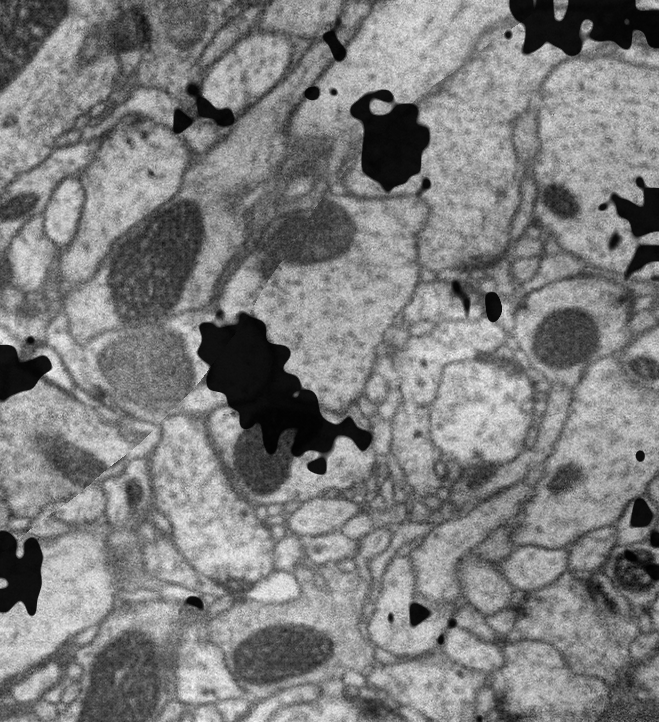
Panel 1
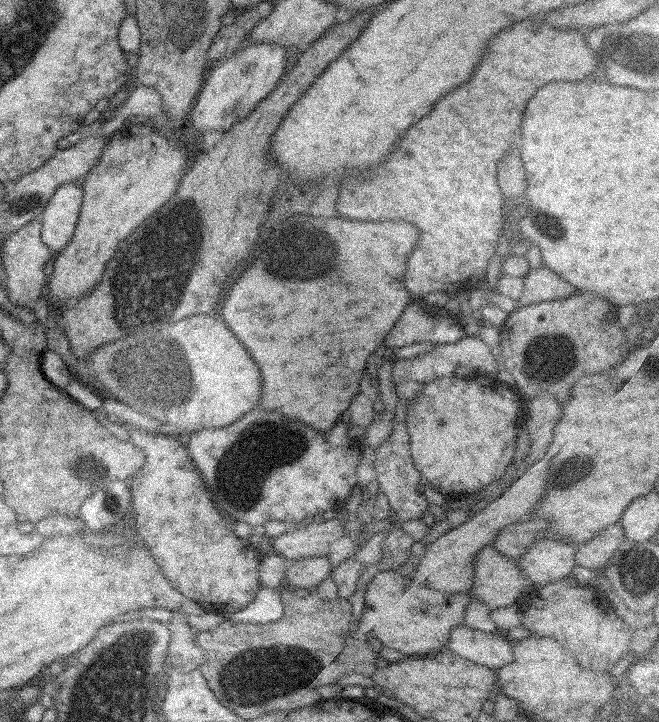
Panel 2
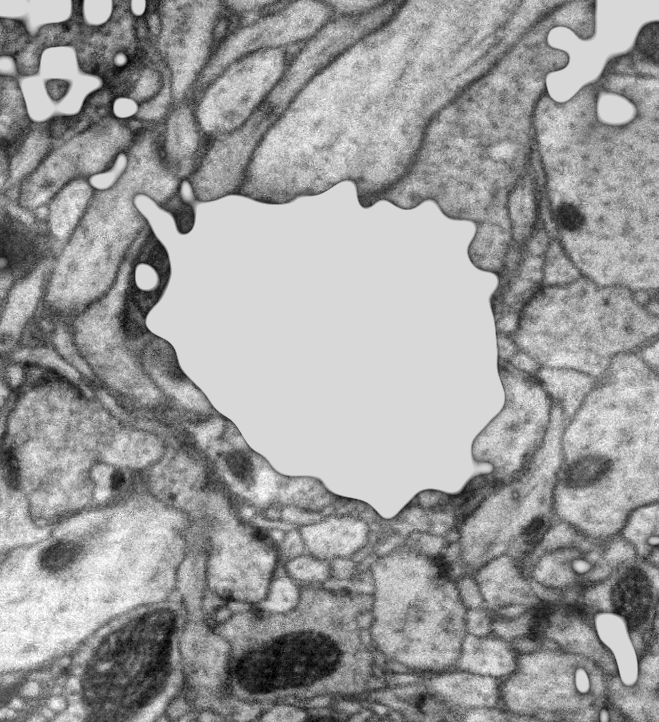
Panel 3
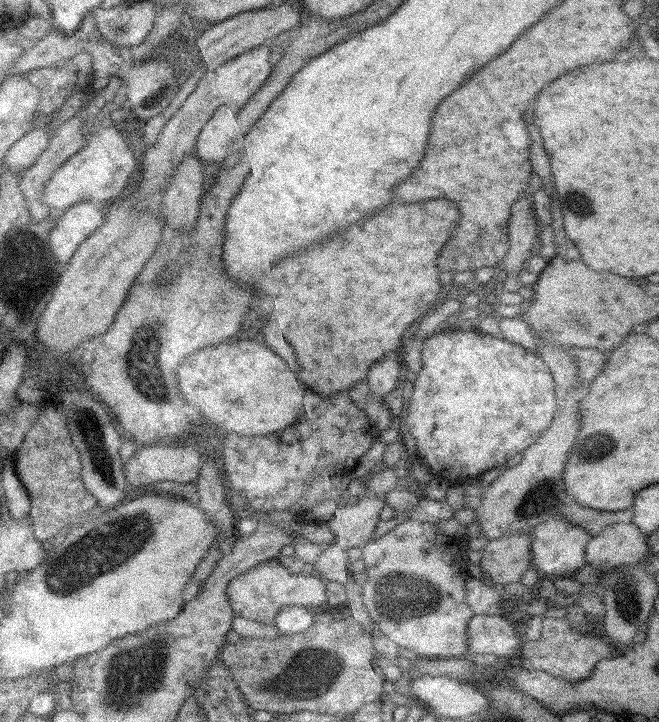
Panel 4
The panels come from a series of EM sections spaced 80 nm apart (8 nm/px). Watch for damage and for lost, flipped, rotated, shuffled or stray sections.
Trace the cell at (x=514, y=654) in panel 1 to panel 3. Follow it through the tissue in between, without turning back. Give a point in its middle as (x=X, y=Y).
(x=568, y=691)

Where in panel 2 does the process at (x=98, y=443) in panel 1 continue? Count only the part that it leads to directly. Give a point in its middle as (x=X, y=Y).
(x=51, y=453)

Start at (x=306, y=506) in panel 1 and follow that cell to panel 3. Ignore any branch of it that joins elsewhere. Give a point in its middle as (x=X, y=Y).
(x=341, y=536)

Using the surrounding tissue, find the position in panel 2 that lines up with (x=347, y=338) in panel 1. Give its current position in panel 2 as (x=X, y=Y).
(x=328, y=360)

